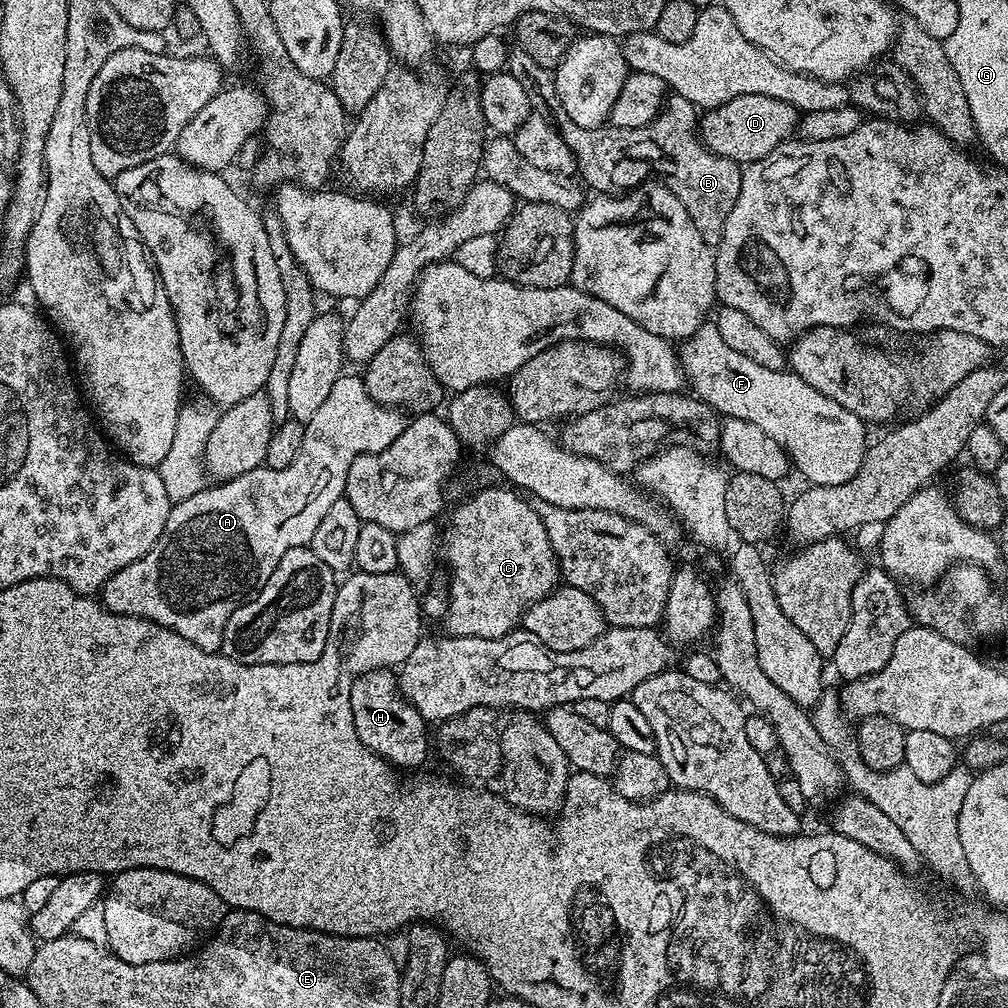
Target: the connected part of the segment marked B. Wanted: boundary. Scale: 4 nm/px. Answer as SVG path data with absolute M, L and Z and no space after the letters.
M675 94L669 95L666 106L660 115L652 121L654 132L658 136L658 144L678 158L678 168L680 168L680 192L675 195L678 202L685 206L687 214L690 216L698 232L702 234L702 240L709 246L719 244L722 230L725 228L726 218L729 217L730 210L733 209L738 200L738 193L742 190L742 168L741 165L734 163L730 158L722 158L714 154L707 148L703 140L700 139L698 131L698 109L695 104L691 104L686 98Z

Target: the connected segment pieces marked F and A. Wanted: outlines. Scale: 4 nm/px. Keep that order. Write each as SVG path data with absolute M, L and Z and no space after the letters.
M712 322L704 323L696 333L683 341L679 345L678 355L687 383L690 388L692 384L691 391L699 399L721 417L750 422L758 426L758 430L766 430L770 438L774 438L787 450L795 467L797 464L801 474L808 479L809 485L838 486L842 482L850 482L850 478L858 474L864 461L866 445L869 443L868 436L864 433L865 421L846 410L846 406L838 406L834 398L826 398L826 394L814 390L814 386L806 386L806 382L802 382L802 378L798 378L795 372L775 372L766 370L766 366L758 366L758 362L750 362L750 358L738 354L738 350L726 346L726 338L722 338Z
M340 375L338 382L334 382L330 389L330 395L322 401L318 414L306 421L302 450L298 450L298 458L294 458L286 470L261 466L233 480L205 486L190 498L175 501L158 542L154 542L142 558L130 562L130 566L122 566L122 570L105 582L102 589L104 607L114 614L158 622L158 626L174 629L202 650L220 652L222 634L226 630L226 622L230 622L230 614L255 596L266 578L274 574L274 566L278 566L286 550L313 543L316 532L321 531L320 523L326 510L330 510L330 506L334 506L334 502L344 495L350 466L354 466L359 456L386 450L386 446L402 434L405 413L376 404L374 398L370 398L363 379L359 375L348 375Z

